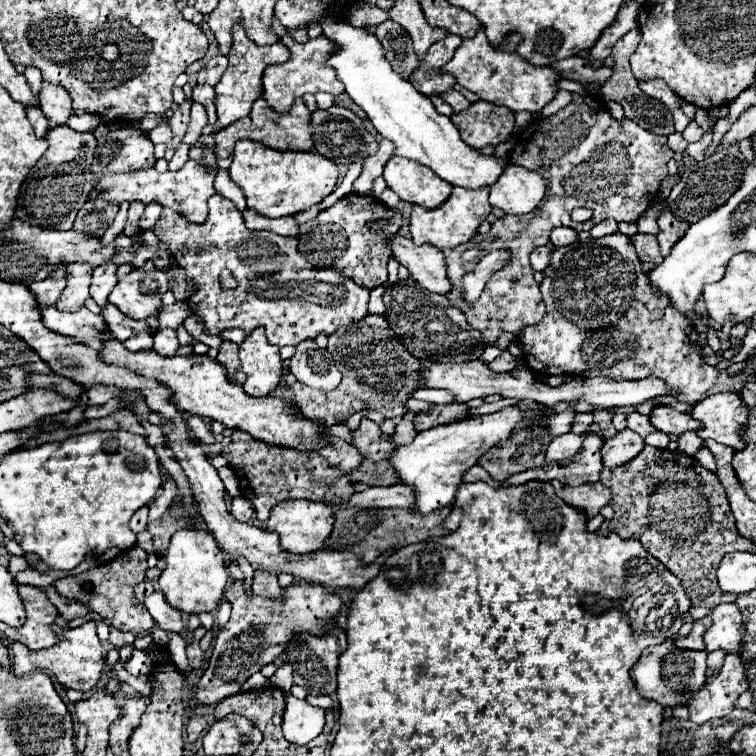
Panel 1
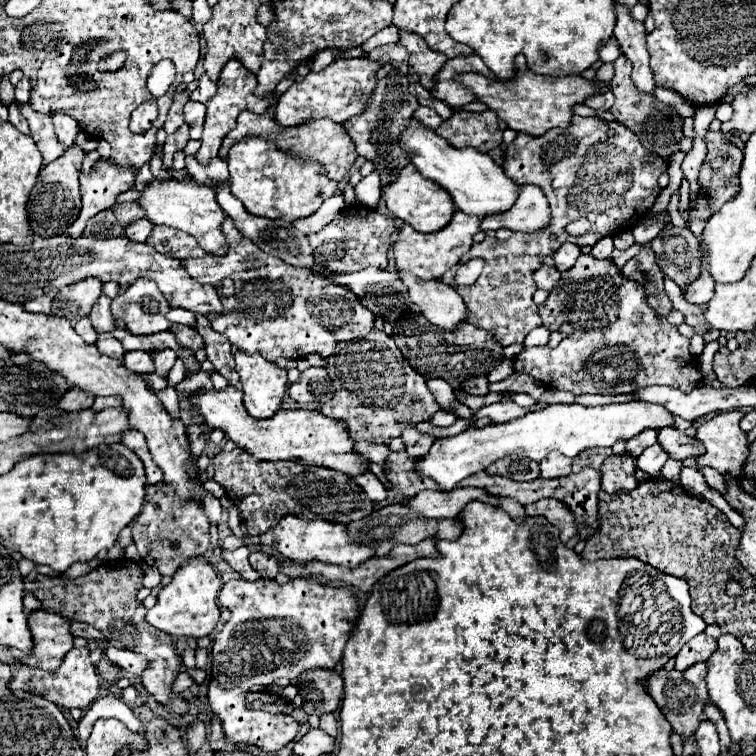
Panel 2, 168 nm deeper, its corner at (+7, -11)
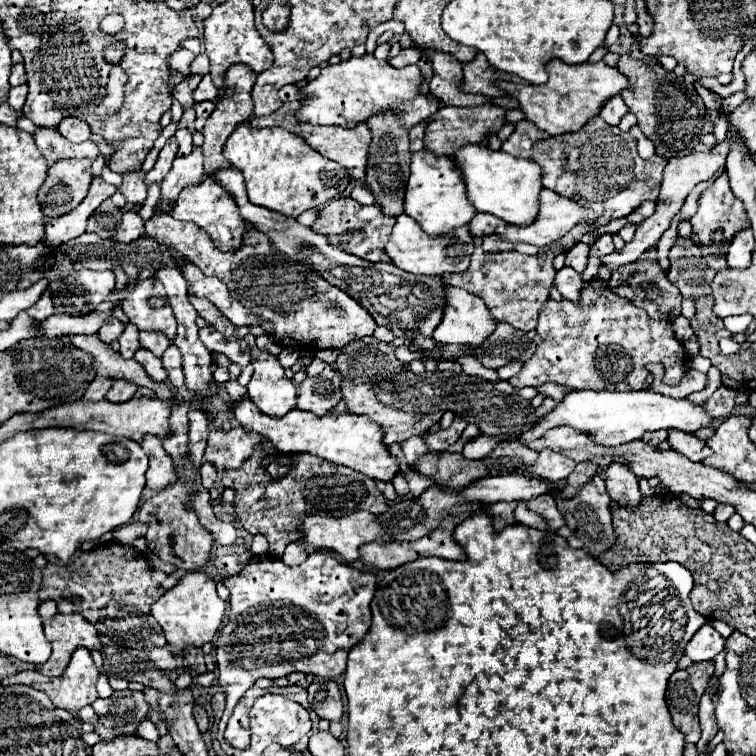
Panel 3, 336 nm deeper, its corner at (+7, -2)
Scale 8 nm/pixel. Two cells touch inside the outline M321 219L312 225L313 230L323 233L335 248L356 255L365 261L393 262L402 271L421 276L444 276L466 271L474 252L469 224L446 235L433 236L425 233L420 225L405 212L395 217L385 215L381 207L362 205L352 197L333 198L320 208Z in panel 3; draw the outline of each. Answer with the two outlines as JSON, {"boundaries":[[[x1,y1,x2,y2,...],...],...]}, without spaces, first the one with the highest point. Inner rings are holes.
{"boundaries":[[[352,197,333,198,326,205,320,208,321,219,312,225,313,230,323,233,325,238,330,240,335,248,340,248,343,251,356,255,365,261,390,262,385,251,385,244,389,240,389,235,393,232,393,226,396,223,396,218,385,215,381,211,381,207,374,205,362,205,357,203]],[[405,212,396,217,393,232,385,244,385,251,396,267,402,271,421,276,444,276,448,273,466,271,470,265,471,254,474,252,469,224,466,224,446,235,433,236,425,233,420,225,406,215]]]}

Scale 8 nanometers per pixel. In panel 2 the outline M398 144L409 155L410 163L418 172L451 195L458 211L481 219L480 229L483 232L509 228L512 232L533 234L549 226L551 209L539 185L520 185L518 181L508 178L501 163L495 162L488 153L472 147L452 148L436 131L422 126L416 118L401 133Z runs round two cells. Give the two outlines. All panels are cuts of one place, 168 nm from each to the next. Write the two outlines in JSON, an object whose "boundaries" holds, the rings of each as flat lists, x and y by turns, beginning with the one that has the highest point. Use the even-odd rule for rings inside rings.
{"boundaries":[[[416,118,401,133,398,141,404,152,409,155,410,163,418,172,429,180,444,188,451,195,458,211,465,215,485,216,507,212,515,205,520,196,520,183,507,177,501,163,495,162,488,153,479,152,476,148,452,148,446,141,429,127,422,126]],[[520,185,520,196,515,205,507,212,485,216,481,219,480,229,499,230,509,228,512,232,533,234,548,227,551,222,549,201,539,185]]]}

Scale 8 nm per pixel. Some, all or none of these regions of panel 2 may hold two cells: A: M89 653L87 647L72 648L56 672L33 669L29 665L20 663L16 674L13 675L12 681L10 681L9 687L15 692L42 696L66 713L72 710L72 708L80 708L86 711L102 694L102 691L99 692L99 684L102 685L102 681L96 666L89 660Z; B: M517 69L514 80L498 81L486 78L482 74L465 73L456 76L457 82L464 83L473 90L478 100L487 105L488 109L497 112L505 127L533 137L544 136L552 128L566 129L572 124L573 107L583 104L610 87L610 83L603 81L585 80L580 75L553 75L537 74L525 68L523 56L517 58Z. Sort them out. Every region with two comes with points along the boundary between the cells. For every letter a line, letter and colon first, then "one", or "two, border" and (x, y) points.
A: one
B: one

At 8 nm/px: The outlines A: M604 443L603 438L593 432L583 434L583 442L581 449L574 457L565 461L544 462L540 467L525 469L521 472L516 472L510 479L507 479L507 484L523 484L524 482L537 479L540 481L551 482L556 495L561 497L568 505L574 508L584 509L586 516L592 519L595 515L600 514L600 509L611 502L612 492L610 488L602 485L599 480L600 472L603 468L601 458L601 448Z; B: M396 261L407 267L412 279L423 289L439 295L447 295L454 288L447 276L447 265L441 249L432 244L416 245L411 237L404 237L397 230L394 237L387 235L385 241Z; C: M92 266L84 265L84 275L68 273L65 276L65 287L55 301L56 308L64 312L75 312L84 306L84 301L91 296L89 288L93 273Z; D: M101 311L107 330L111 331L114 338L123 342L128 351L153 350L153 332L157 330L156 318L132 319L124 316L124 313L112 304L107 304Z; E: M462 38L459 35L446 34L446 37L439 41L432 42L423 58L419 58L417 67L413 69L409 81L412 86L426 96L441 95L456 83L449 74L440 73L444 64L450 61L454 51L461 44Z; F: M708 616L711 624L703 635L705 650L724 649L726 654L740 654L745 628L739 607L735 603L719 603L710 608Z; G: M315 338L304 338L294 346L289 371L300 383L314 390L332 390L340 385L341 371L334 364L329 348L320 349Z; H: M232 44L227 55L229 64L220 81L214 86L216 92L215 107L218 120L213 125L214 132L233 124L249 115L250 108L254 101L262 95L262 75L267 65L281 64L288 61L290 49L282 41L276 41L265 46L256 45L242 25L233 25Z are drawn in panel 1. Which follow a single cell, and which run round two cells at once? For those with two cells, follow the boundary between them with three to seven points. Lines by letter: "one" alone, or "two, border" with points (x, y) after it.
A: two, border (598, 480), (578, 485), (565, 484), (556, 479), (551, 482)
B: one
C: one
D: two, border (152, 332), (149, 329), (137, 330), (122, 341)
E: one
F: one
G: one
H: one

